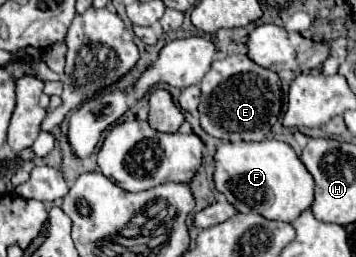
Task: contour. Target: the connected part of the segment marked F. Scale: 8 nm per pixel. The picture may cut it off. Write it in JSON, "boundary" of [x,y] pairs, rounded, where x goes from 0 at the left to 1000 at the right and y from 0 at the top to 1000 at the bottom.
{"boundary":[[[778,541],[733,556],[638,556],[610,572],[604,728],[638,759],[638,782],[677,829],[722,829],[744,852],[823,868],[879,798],[879,689],[829,603],[829,588]]]}

